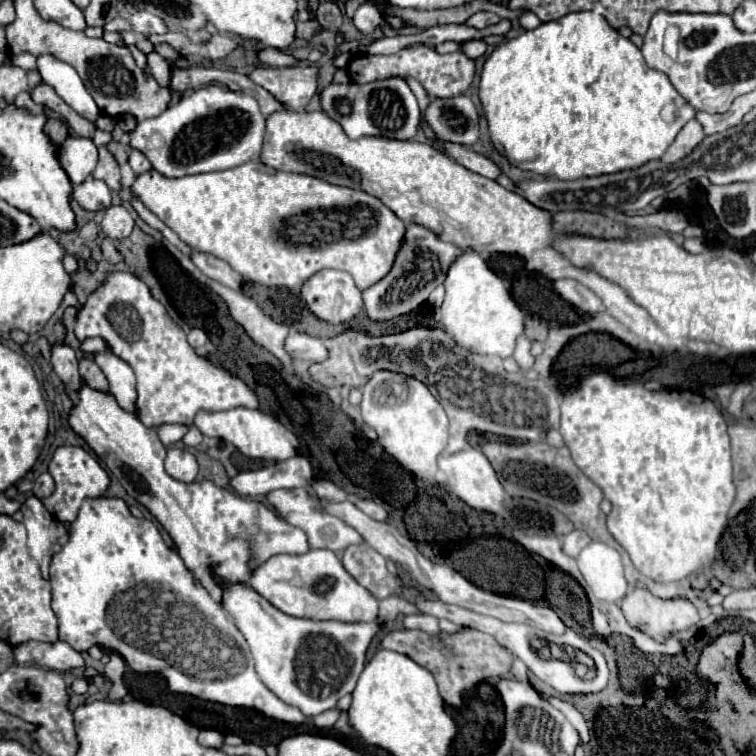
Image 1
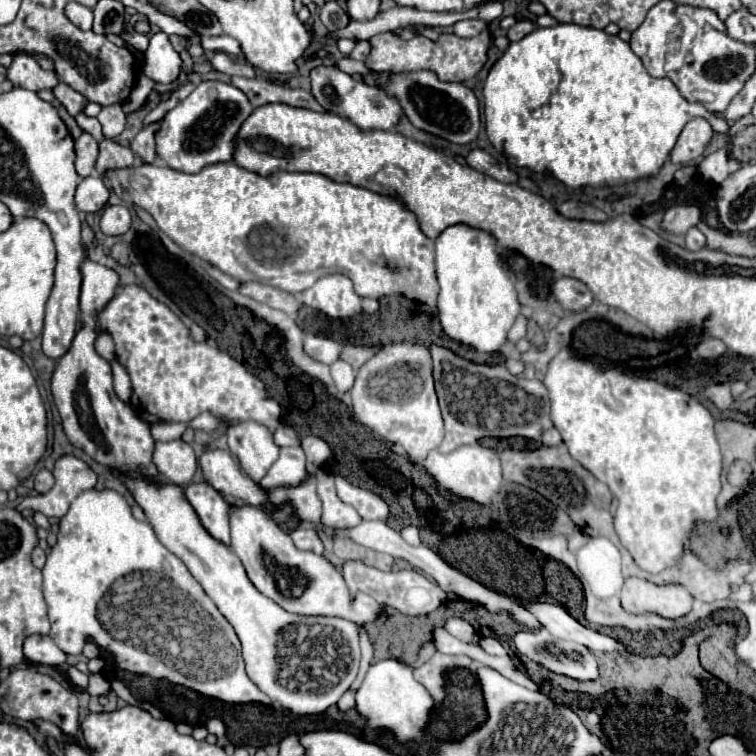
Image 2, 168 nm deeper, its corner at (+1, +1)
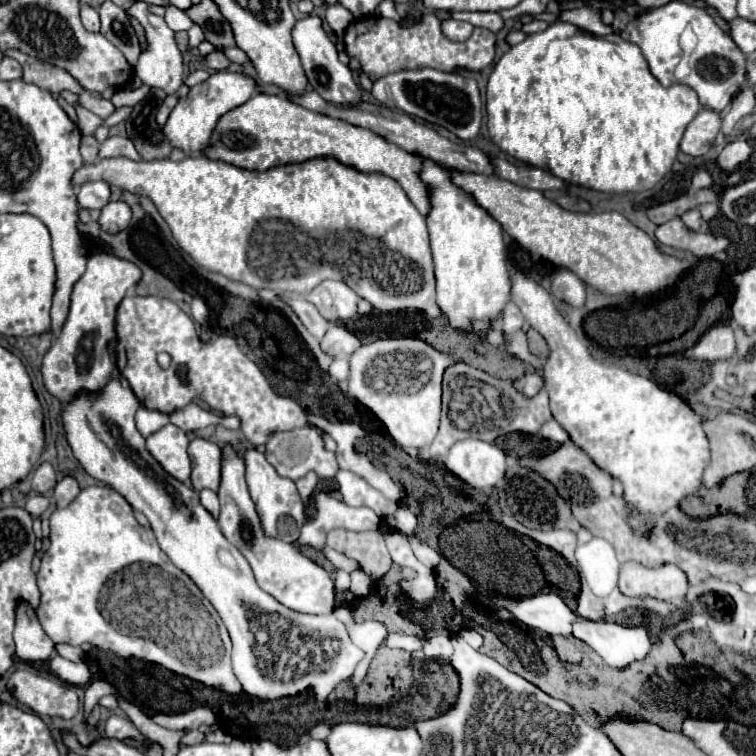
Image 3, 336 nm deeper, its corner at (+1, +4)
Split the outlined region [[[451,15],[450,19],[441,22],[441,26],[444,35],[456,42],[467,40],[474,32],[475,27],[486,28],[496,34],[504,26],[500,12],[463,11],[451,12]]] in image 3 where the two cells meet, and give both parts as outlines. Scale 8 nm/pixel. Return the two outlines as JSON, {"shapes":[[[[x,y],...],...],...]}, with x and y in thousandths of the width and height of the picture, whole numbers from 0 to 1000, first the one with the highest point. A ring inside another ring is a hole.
{"shapes":[[[[612,15],[612,16],[597,16],[597,25],[607,28],[618,28],[628,36],[643,37],[652,44],[660,42],[665,34],[667,29],[661,21],[661,16],[652,15]]],[[[590,25],[583,29],[585,41],[593,52],[603,56],[618,53],[627,42],[628,34],[618,28],[607,28],[602,25]]]]}

